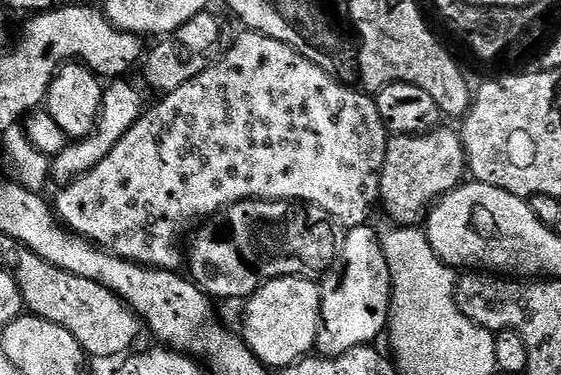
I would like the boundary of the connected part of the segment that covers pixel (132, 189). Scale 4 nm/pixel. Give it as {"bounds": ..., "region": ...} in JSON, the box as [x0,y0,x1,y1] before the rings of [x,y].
{"bounds":[52,31,388,270],"region":[[[242,31],[234,41],[234,46],[225,50],[221,59],[215,60],[200,75],[193,77],[184,87],[176,87],[176,91],[165,94],[161,99],[149,106],[143,112],[142,118],[126,132],[124,139],[92,167],[84,175],[76,178],[72,184],[63,185],[57,190],[58,198],[53,198],[52,204],[59,221],[66,228],[72,230],[78,237],[85,237],[94,245],[99,245],[108,253],[115,253],[125,261],[134,261],[137,265],[148,265],[151,269],[181,270],[184,265],[184,245],[182,236],[186,233],[190,221],[202,221],[205,217],[221,214],[228,205],[235,205],[237,201],[301,201],[307,205],[318,205],[335,222],[341,223],[346,229],[354,229],[358,225],[365,225],[371,219],[370,212],[374,205],[379,204],[380,179],[386,158],[386,142],[388,130],[384,119],[380,119],[378,102],[369,93],[363,93],[351,86],[343,85],[338,78],[328,75],[316,63],[302,57],[291,47],[272,39],[263,33]]]}

